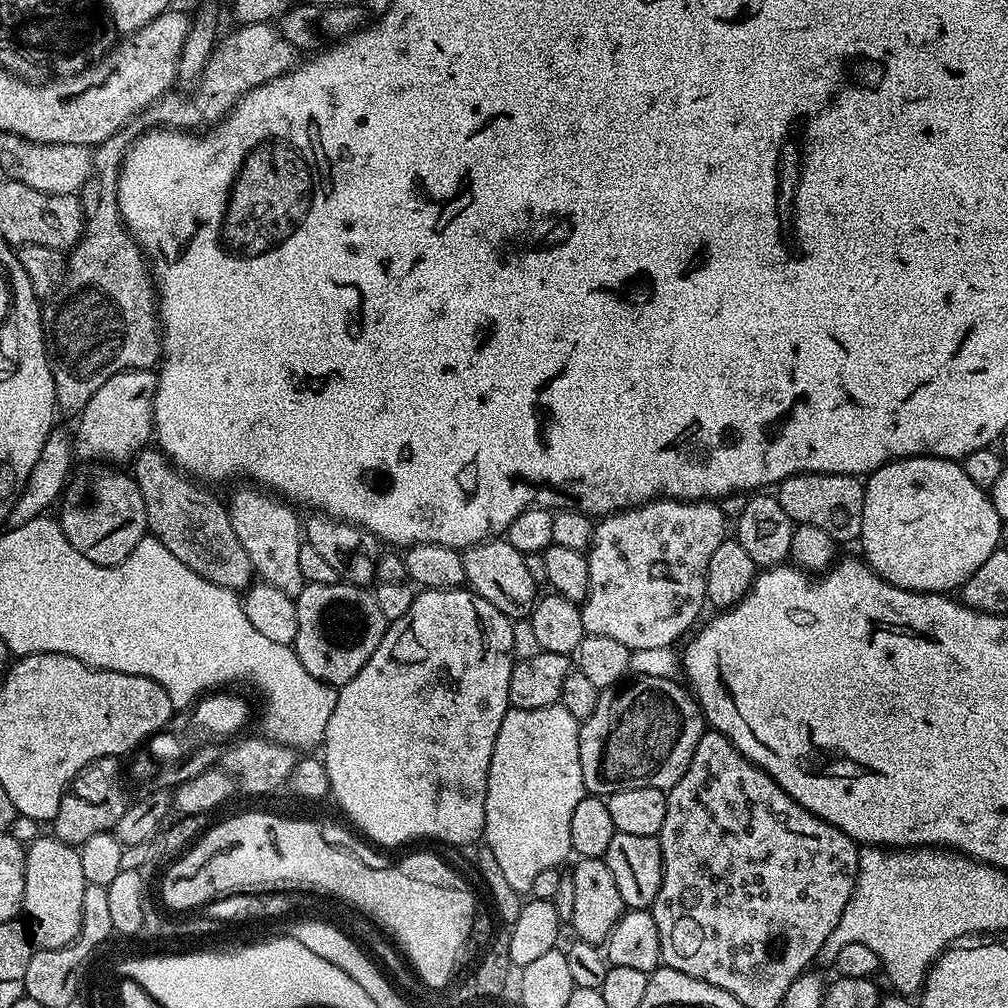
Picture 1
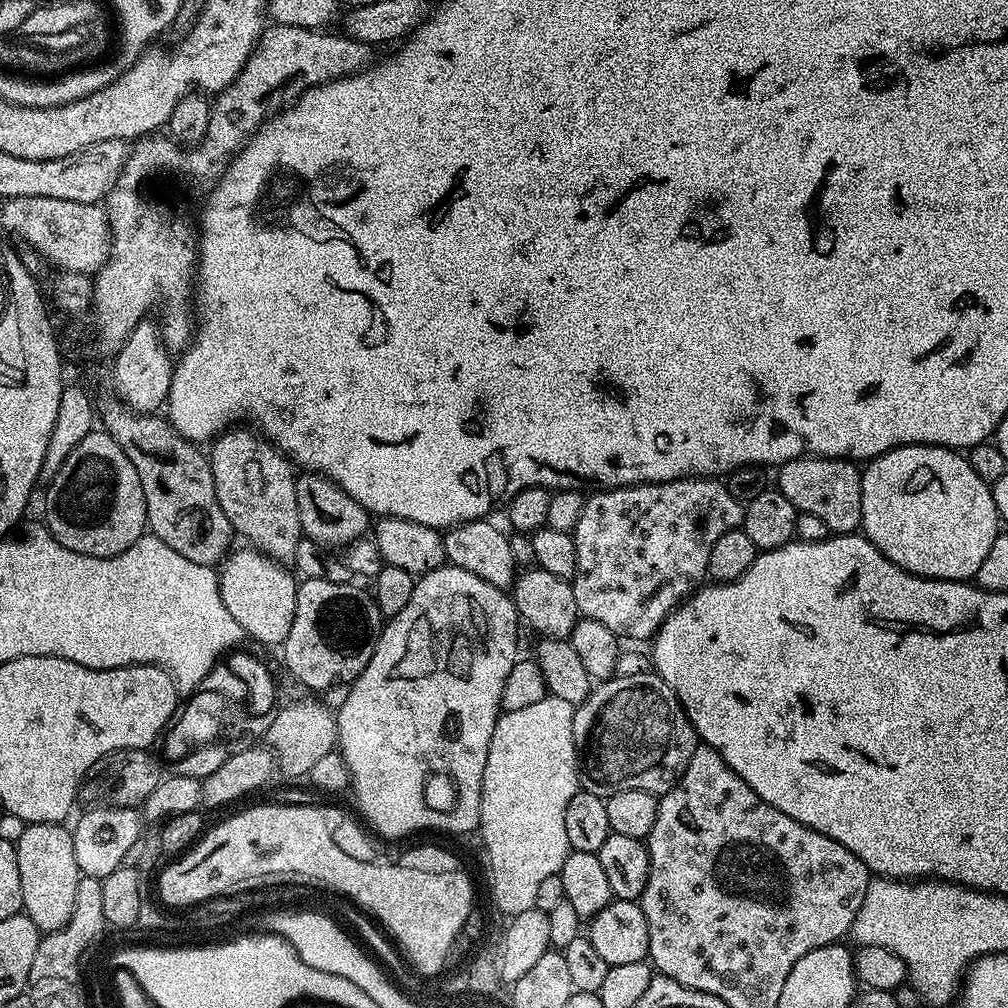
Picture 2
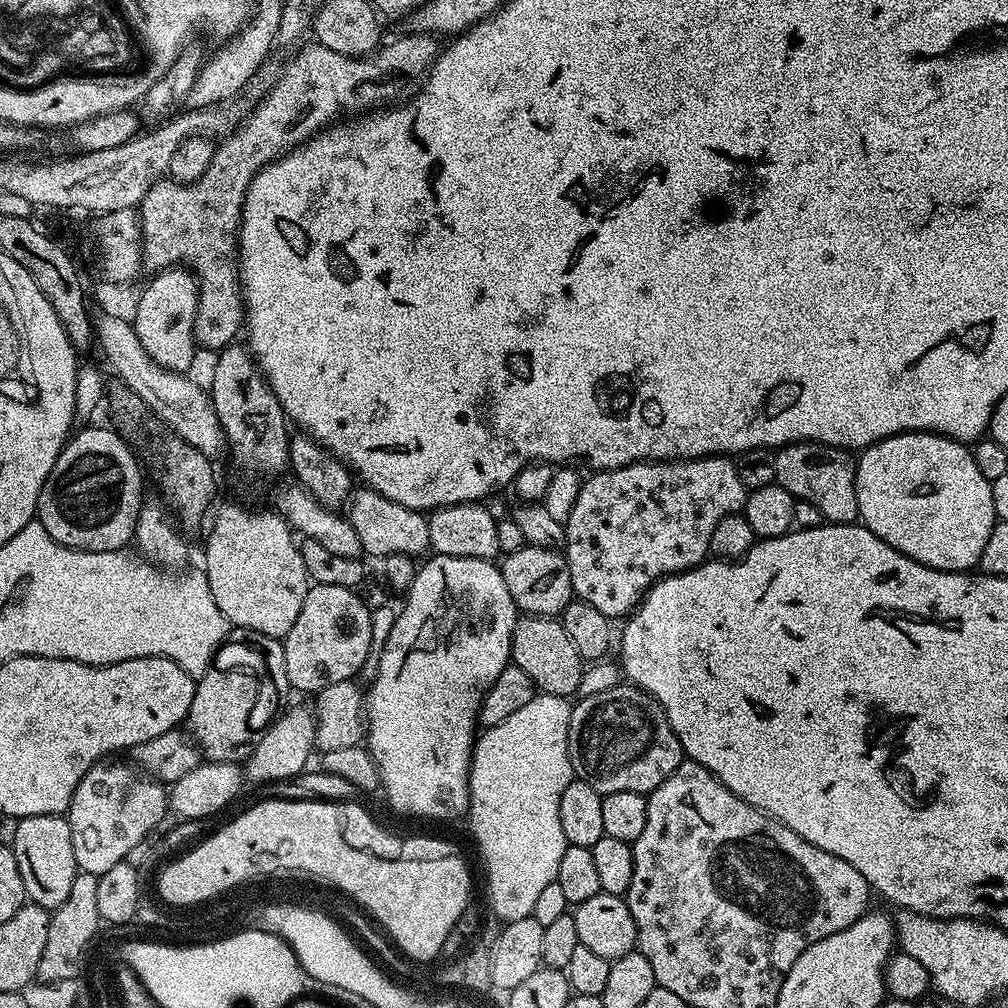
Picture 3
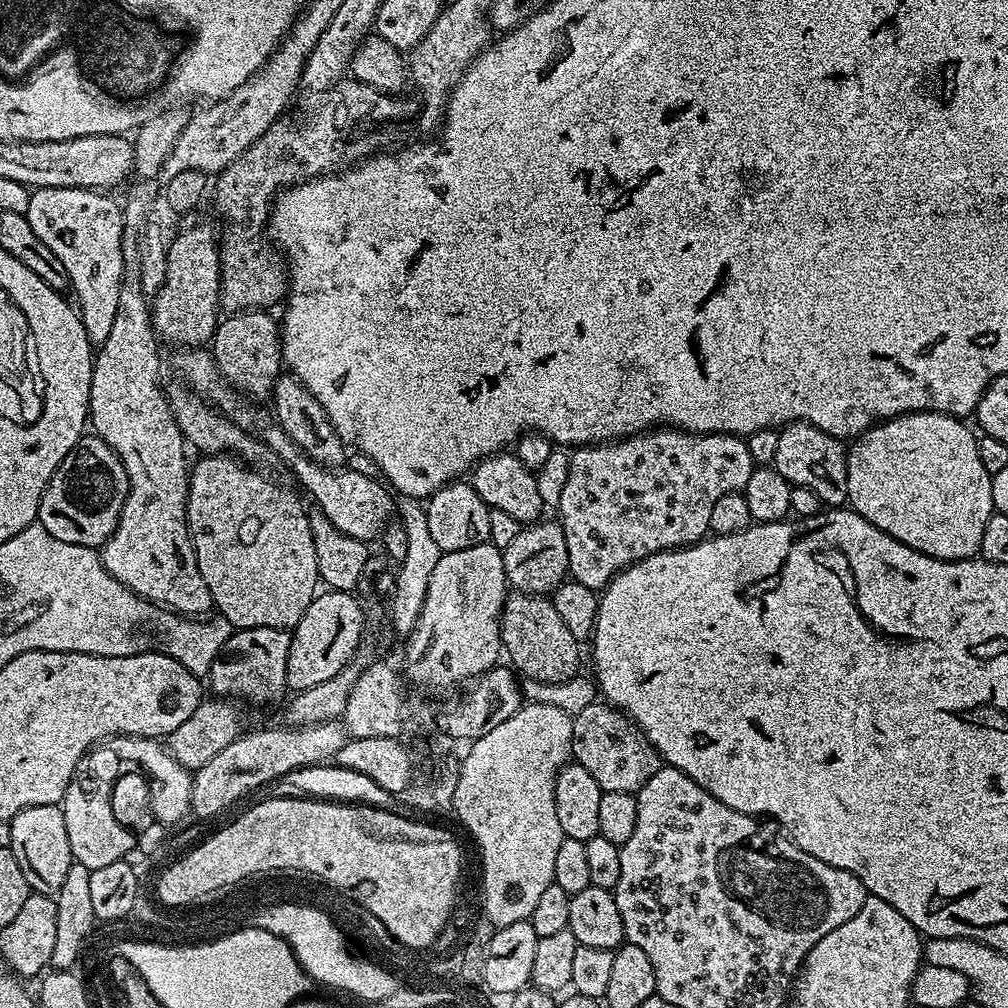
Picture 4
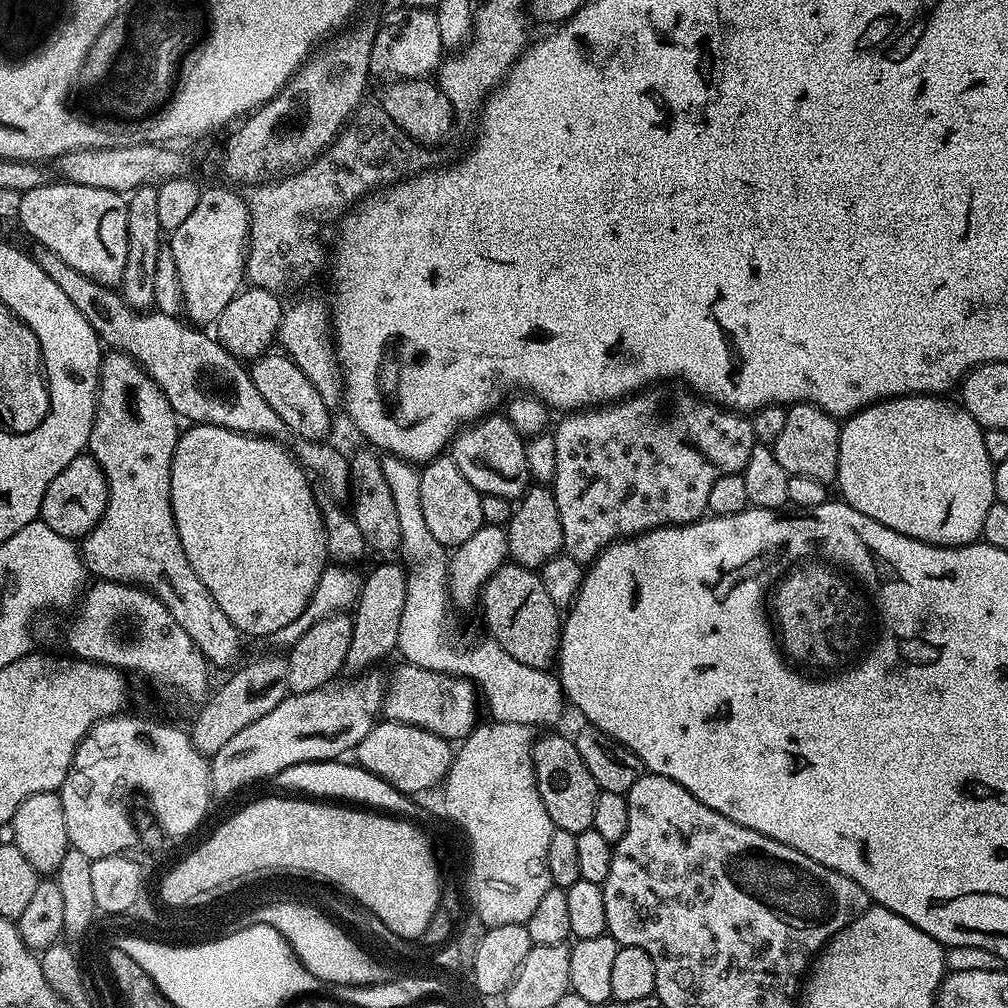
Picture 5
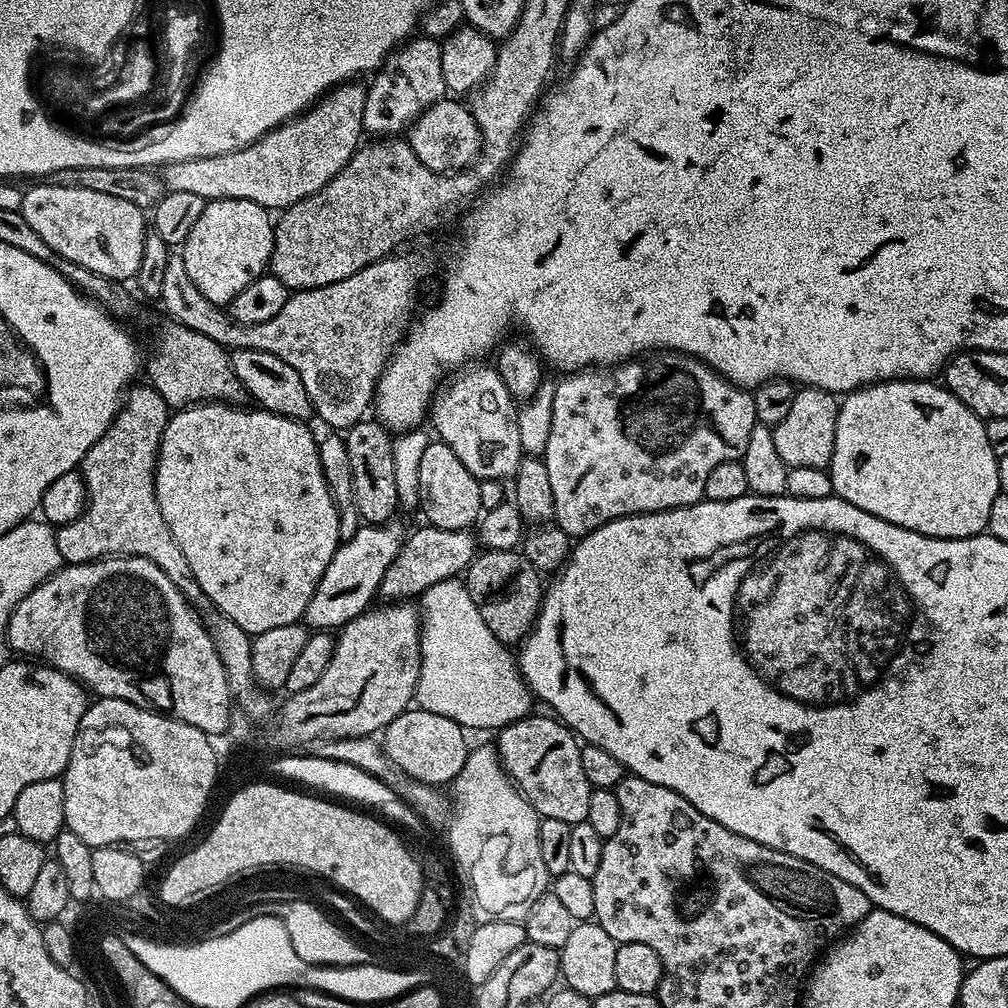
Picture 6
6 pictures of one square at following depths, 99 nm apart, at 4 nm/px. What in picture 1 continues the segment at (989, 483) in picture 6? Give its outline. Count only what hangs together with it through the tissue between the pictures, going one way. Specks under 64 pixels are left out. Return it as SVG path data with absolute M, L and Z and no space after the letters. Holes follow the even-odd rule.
M907 456L904 460L892 460L888 464L883 464L881 468L871 473L867 477L864 485L864 505L862 506L862 530L860 531L860 539L858 547L861 548L862 559L868 564L879 576L886 582L890 582L894 586L898 586L902 590L910 590L911 592L943 592L952 594L963 589L964 583L974 574L974 570L978 570L978 566L982 566L982 562L986 562L986 558L990 558L990 554L994 554L997 548L1001 547L1000 529L1002 521L998 510L994 510L991 495L985 489L974 486L974 482L970 482L963 463L955 460L943 460L937 456Z

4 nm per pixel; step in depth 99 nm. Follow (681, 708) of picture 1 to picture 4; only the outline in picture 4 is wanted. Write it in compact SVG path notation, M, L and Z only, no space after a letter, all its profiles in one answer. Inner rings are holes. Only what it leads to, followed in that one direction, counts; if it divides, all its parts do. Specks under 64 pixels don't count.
M597 702L586 706L572 721L572 756L575 763L580 764L594 777L594 782L598 782L601 792L639 792L654 774L662 767L660 756L656 752L656 747L644 737L644 732L632 721L631 716L613 708L607 702Z

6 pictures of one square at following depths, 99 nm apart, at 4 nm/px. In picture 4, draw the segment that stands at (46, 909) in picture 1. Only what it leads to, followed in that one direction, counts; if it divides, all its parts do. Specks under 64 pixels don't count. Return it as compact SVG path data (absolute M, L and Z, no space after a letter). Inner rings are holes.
M60 804L30 806L10 821L10 834L6 837L18 866L26 877L32 892L55 897L56 891L66 882L66 870L74 863L70 850L70 838L66 834L66 818Z

